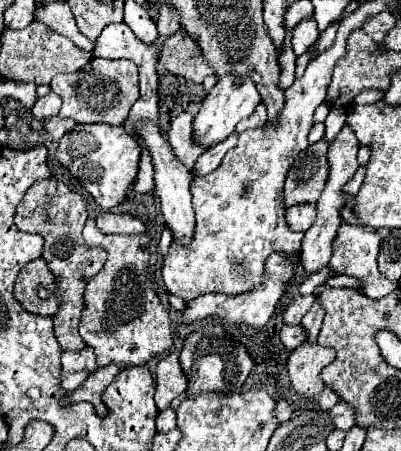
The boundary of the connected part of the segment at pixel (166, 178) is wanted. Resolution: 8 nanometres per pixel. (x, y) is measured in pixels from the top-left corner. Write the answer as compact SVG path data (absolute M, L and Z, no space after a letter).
M141 121L141 125L137 125L137 133L143 137L143 141L145 141L145 145L147 145L147 149L151 151L151 157L153 157L155 193L161 199L161 211L163 211L165 225L171 229L171 233L173 233L173 237L179 245L189 245L193 241L193 233L195 233L195 213L193 213L193 201L191 201L191 191L189 191L193 175L173 155L171 145L163 139L157 125L153 125L151 121Z

